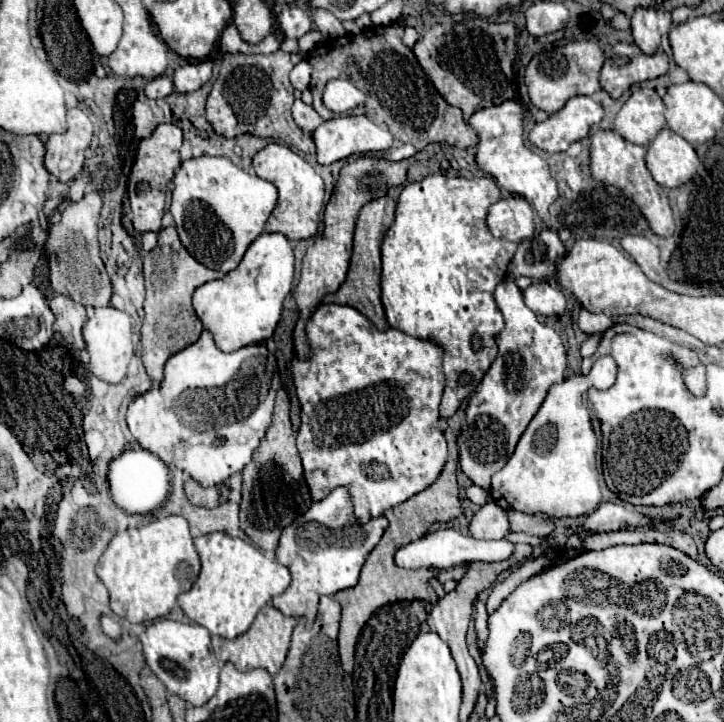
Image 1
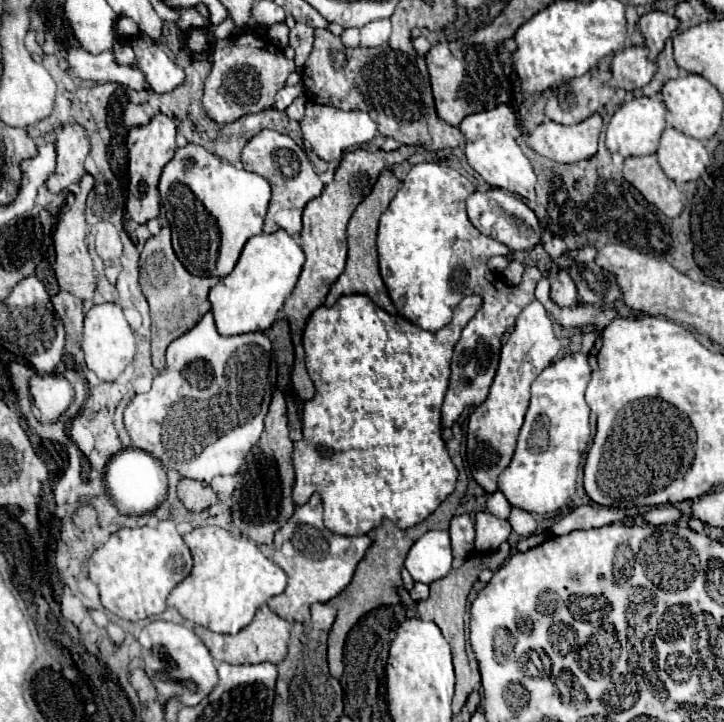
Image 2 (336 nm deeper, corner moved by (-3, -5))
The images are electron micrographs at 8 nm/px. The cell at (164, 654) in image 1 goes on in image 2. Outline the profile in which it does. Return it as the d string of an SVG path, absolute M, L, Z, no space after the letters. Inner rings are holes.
M152 620L142 628L138 642L142 644L144 670L160 698L178 698L184 706L196 706L218 684L214 660L194 630L174 622Z

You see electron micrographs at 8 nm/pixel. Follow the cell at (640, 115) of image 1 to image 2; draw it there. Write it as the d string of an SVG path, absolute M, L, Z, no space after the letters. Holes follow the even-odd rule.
M634 98L626 104L622 104L616 114L612 116L610 124L608 124L608 132L606 132L606 146L610 152L618 152L624 158L630 156L648 156L654 154L658 150L658 140L660 134L666 126L666 106L660 100L652 100L652 98Z

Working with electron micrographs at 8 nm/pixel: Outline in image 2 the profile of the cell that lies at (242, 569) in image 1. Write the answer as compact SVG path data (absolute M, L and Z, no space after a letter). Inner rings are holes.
M202 526L184 534L194 566L192 572L170 592L168 604L174 606L190 622L204 626L220 634L236 634L248 626L254 612L266 604L272 596L278 596L286 588L284 570L266 558L256 542L234 536L218 526Z

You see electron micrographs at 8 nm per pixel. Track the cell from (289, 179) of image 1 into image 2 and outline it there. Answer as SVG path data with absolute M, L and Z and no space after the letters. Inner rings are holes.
M260 130L242 150L240 156L244 170L256 172L264 176L272 186L272 200L268 204L266 220L264 220L264 232L272 234L276 230L286 230L290 236L298 234L302 230L302 210L304 206L320 196L324 184L320 182L318 174L312 168L312 162L308 160L306 152L286 134L280 134L276 130Z

